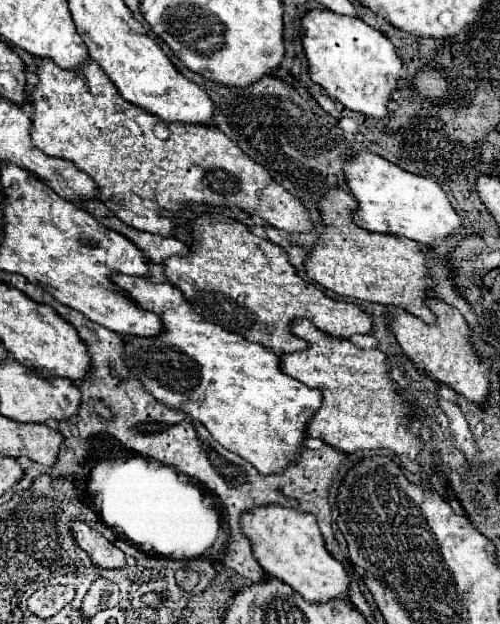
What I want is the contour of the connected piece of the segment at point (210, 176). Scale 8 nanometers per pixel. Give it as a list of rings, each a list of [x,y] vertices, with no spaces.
[[[43,59],[37,69],[39,85],[31,91],[35,117],[31,137],[37,149],[49,157],[61,157],[71,161],[77,169],[87,173],[99,187],[101,201],[121,217],[127,225],[157,233],[163,237],[173,237],[175,219],[185,211],[185,207],[195,203],[207,203],[209,207],[239,207],[249,215],[257,215],[271,227],[309,233],[313,231],[313,221],[305,205],[291,195],[281,183],[275,183],[269,171],[245,155],[231,139],[227,139],[219,129],[189,127],[185,123],[167,123],[149,115],[133,103],[127,103],[117,93],[109,77],[89,61],[77,71],[65,71],[57,67],[51,59]]]

